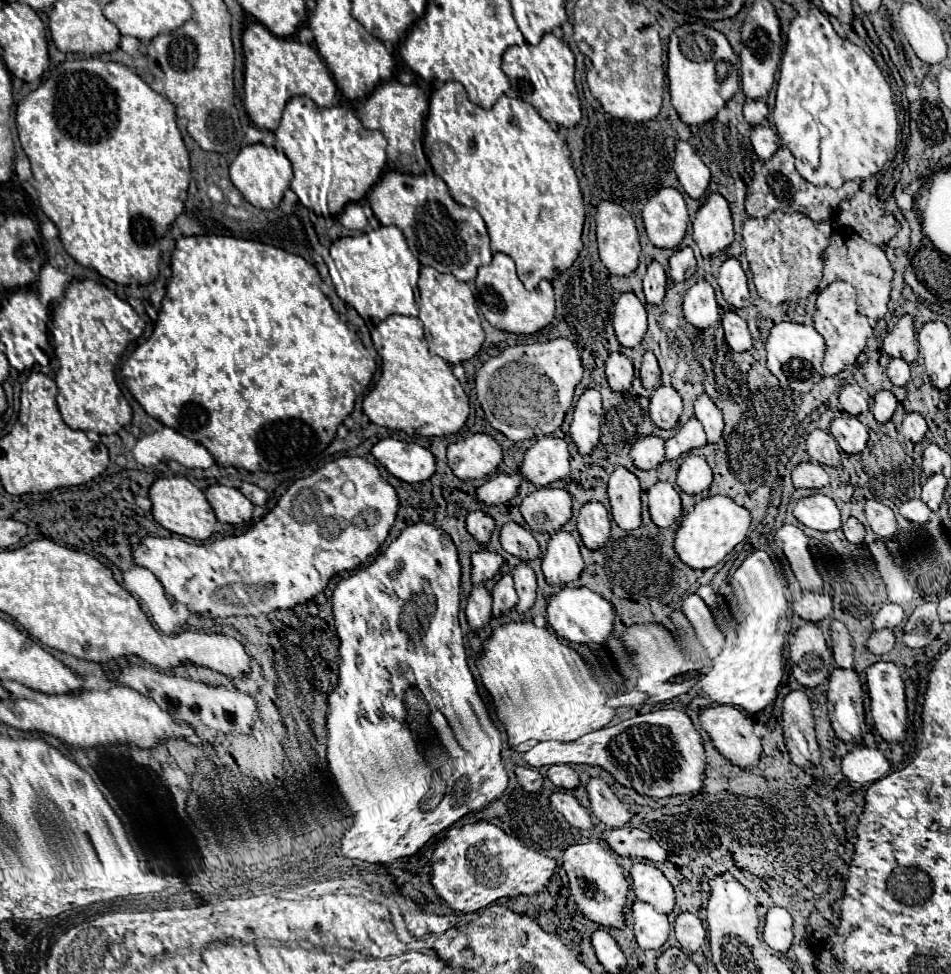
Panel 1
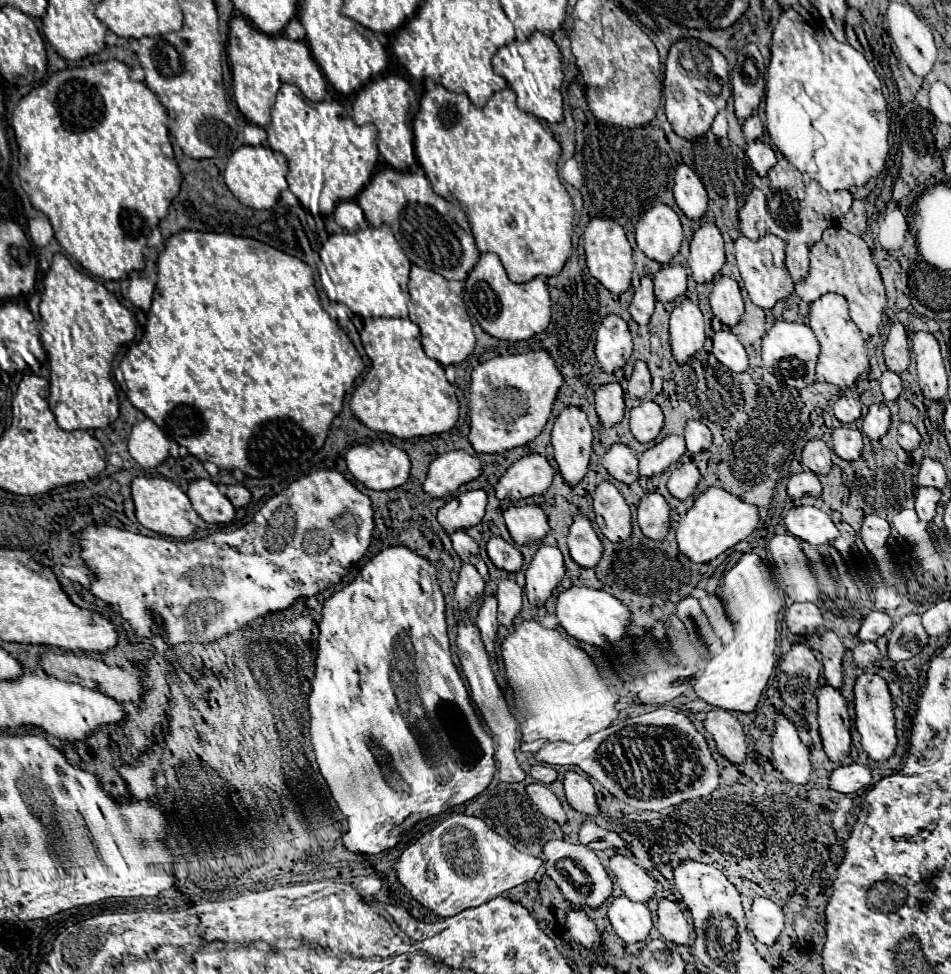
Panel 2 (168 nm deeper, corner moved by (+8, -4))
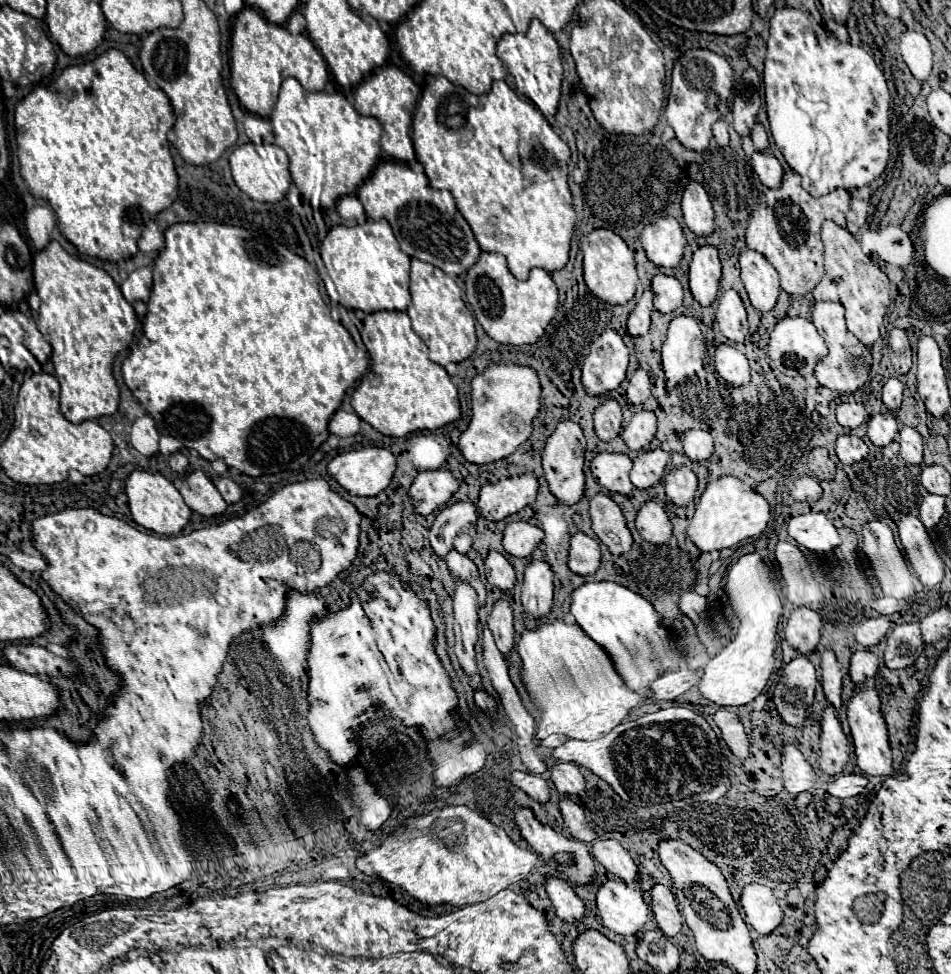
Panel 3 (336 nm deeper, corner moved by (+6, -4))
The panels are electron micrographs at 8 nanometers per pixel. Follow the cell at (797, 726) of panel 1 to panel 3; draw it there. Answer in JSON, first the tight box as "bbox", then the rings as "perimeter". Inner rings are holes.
{"bbox":[781,744,815,794],"perimeter":[[[785,744],[783,746],[781,772],[783,772],[783,786],[791,794],[805,792],[805,790],[813,788],[813,784],[815,784],[815,772],[813,772],[813,768],[803,758],[799,748],[793,746],[793,744]]]}

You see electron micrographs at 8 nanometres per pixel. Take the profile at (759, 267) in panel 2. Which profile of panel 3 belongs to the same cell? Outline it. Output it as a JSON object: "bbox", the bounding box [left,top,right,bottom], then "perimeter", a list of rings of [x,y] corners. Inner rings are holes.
{"bbox":[739,248,781,312],"perimeter":[[[749,248],[741,252],[739,264],[741,264],[741,280],[753,308],[761,312],[773,310],[781,290],[775,268],[765,260],[765,256]]]}

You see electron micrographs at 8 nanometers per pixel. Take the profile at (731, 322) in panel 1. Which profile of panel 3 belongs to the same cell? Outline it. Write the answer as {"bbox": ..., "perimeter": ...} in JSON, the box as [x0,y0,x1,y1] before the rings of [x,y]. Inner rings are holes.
{"bbox":[715,344,749,386],"perimeter":[[[721,344],[715,350],[715,368],[717,374],[731,386],[743,386],[749,384],[749,362],[743,352],[739,352],[731,344]]]}

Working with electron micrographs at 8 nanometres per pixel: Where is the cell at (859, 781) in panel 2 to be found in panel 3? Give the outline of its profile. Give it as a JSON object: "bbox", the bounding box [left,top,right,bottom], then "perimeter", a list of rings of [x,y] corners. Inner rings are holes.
{"bbox":[827,774,867,798],"perimeter":[[[841,774],[829,786],[827,792],[835,798],[853,798],[867,786],[867,778],[861,774]]]}

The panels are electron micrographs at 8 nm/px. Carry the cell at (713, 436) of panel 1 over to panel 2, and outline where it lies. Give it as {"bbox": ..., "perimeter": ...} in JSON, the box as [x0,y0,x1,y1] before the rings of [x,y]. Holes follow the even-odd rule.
{"bbox":[685,420,711,452],"perimeter":[[[687,420],[685,424],[685,442],[689,452],[703,452],[711,446],[711,430],[701,420]]]}

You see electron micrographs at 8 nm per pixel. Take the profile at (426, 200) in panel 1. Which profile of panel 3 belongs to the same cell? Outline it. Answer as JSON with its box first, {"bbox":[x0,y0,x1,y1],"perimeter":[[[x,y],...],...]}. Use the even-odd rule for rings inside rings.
{"bbox":[357,162,481,276],"perimeter":[[[383,162],[371,176],[359,186],[357,198],[361,200],[369,218],[385,218],[395,238],[401,244],[401,250],[411,258],[419,258],[429,264],[437,264],[449,276],[459,276],[467,272],[481,254],[481,248],[455,206],[453,196],[447,190],[433,190],[425,174],[413,172],[403,162]]]}

